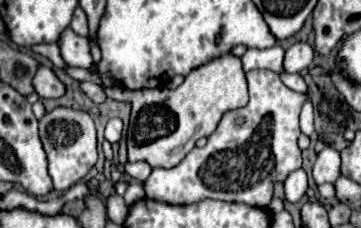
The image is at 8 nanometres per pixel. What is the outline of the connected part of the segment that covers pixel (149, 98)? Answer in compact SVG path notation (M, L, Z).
M57 43L38 44L31 47L34 53L40 54L48 58L56 68L64 70L69 76L76 81L92 81L98 84L106 96L117 101L128 102L131 104L130 128L128 128L128 160L130 162L138 162L138 160L146 160L150 166L176 166L176 162L180 162L184 158L184 154L188 154L188 150L196 144L198 138L206 138L210 136L218 122L222 120L222 116L230 110L238 110L244 108L248 104L248 86L246 86L246 76L242 70L242 60L234 54L224 54L220 58L214 58L212 62L200 66L200 70L192 70L192 74L186 76L186 80L170 90L170 88L152 88L152 90L126 90L126 88L105 87L100 77L96 73L82 68L68 66L60 56L60 48Z

